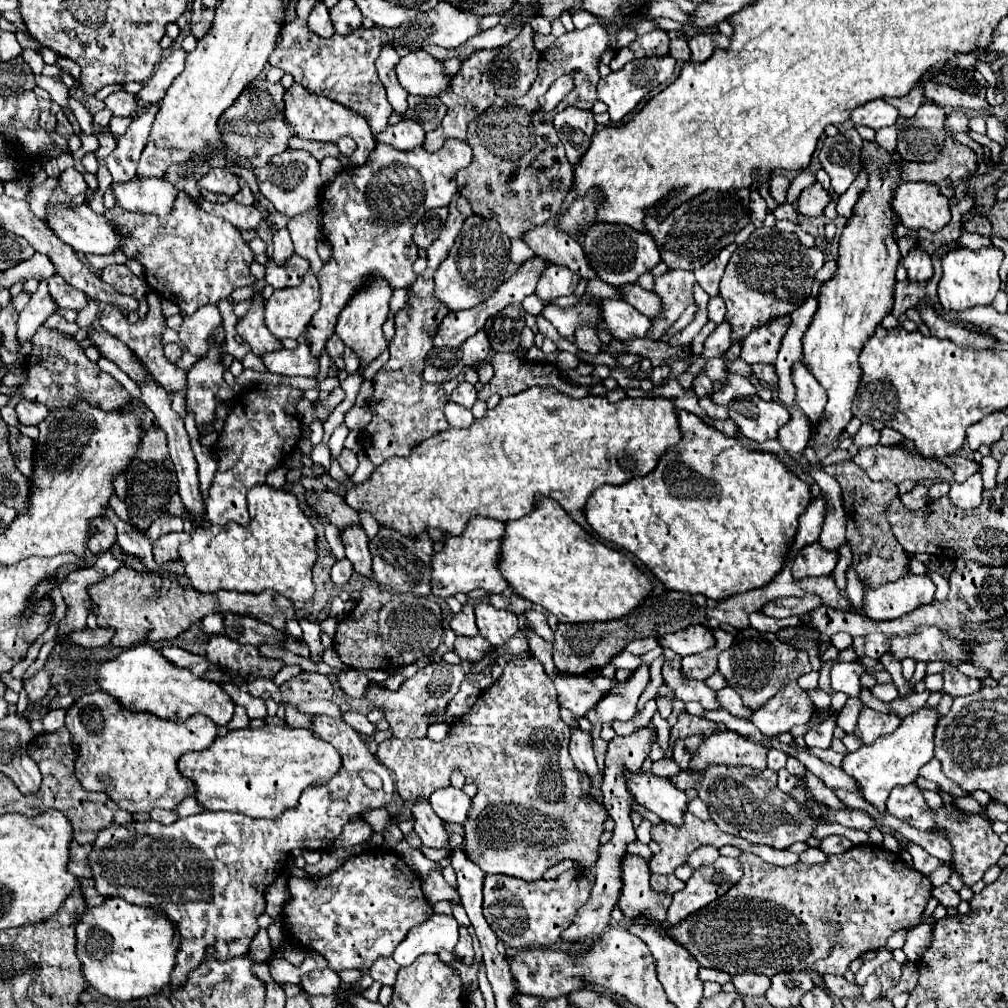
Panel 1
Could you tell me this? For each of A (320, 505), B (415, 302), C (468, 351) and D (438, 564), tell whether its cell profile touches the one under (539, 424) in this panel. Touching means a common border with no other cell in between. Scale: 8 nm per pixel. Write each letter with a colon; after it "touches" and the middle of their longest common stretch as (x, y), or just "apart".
A: touches (349, 506)
B: touches (413, 447)
C: apart
D: touches (468, 522)

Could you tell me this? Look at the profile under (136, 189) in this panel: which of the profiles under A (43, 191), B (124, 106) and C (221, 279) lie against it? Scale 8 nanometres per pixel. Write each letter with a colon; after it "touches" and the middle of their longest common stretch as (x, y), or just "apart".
A: apart
B: apart
C: touches (149, 213)

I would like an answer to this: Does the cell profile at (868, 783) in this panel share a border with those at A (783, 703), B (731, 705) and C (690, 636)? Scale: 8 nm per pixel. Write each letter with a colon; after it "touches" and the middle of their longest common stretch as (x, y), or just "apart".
A: apart
B: apart
C: apart

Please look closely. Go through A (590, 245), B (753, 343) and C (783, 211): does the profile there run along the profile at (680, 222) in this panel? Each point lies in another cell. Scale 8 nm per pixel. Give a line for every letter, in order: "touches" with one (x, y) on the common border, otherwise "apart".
A: touches (655, 244)
B: apart
C: apart

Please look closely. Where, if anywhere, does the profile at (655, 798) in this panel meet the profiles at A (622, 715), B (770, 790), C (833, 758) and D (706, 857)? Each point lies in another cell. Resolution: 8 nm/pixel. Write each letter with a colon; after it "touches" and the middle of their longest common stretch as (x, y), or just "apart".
A: apart
B: touches (676, 786)
C: apart
D: apart

